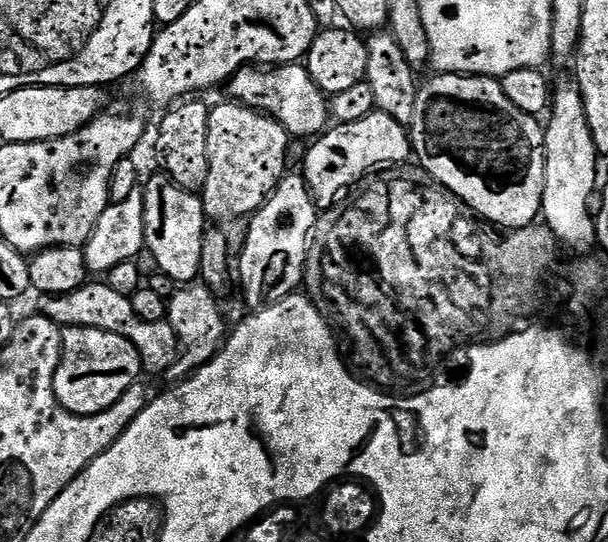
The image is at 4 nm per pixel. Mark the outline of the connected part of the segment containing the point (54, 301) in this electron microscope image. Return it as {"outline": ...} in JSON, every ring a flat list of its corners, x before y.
{"outline":[[90,280,67,295,45,297,42,302,40,316,51,319,62,330,98,329,127,339,127,343,131,343,135,351,139,351,141,367,146,374,168,374,169,369,177,362,181,348,175,327,171,327,169,320,147,323,147,319,139,319,139,315,135,315,132,297,119,295,104,280]]}

